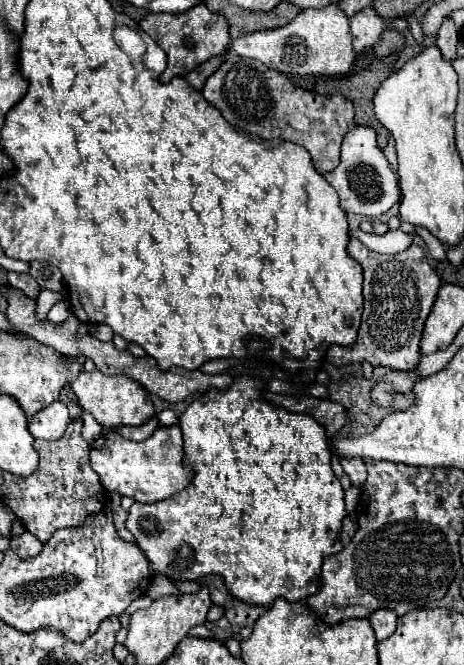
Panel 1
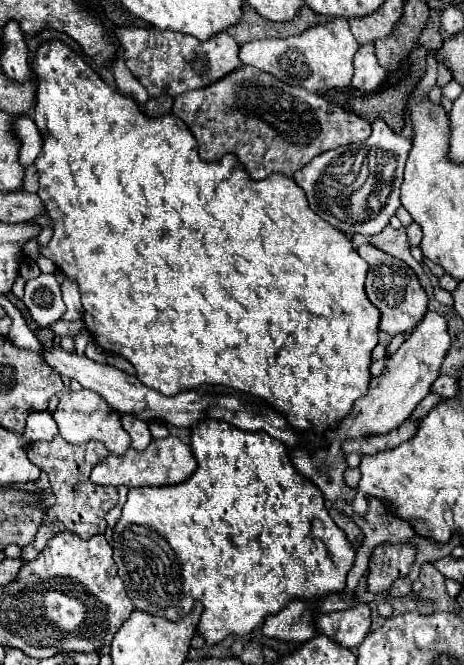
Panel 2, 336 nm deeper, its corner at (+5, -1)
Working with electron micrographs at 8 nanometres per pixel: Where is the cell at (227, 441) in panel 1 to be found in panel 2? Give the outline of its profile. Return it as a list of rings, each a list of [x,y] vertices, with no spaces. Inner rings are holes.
[[[204,418],[196,426],[192,426],[192,452],[198,460],[196,472],[182,484],[176,486],[158,486],[158,488],[132,488],[128,492],[128,502],[122,508],[122,516],[114,526],[114,562],[118,566],[118,574],[124,582],[124,588],[128,592],[128,598],[136,606],[136,610],[148,612],[152,616],[162,616],[166,620],[180,620],[184,614],[188,614],[194,608],[194,602],[202,602],[204,610],[198,622],[198,634],[204,638],[208,646],[214,646],[222,642],[226,636],[246,636],[252,634],[256,628],[260,628],[266,620],[266,616],[280,612],[290,600],[300,598],[304,602],[318,600],[332,592],[342,592],[346,586],[346,574],[354,564],[354,548],[348,542],[346,534],[334,524],[328,510],[324,508],[324,496],[322,492],[302,474],[296,472],[292,466],[286,446],[282,442],[276,442],[276,438],[264,434],[264,432],[244,432],[234,426],[230,426],[224,420]]]

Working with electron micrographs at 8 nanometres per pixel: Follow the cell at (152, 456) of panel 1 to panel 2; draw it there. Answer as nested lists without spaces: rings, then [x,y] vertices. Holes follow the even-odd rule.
[[[168,436],[162,440],[152,440],[150,446],[142,452],[138,450],[128,450],[124,456],[114,456],[108,454],[108,458],[104,462],[100,462],[92,474],[90,480],[94,484],[100,486],[126,486],[126,488],[134,488],[134,486],[170,486],[170,484],[180,484],[184,480],[188,480],[196,470],[196,458],[190,450],[190,446],[186,446],[180,438]]]

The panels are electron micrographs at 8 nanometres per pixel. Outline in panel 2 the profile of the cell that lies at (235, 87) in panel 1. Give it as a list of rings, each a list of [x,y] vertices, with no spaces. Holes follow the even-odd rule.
[[[242,66],[234,70],[232,74],[224,76],[222,80],[200,88],[200,90],[188,90],[180,96],[174,98],[172,114],[178,116],[180,120],[186,122],[194,138],[198,140],[200,146],[200,158],[202,160],[218,160],[224,154],[234,154],[238,162],[244,166],[248,176],[252,180],[264,180],[270,174],[284,174],[292,176],[296,170],[306,166],[314,156],[334,150],[336,146],[352,144],[352,142],[362,142],[370,136],[370,122],[344,110],[342,106],[326,102],[322,96],[312,94],[304,88],[288,86],[280,82],[278,78],[256,70],[252,66]]]

